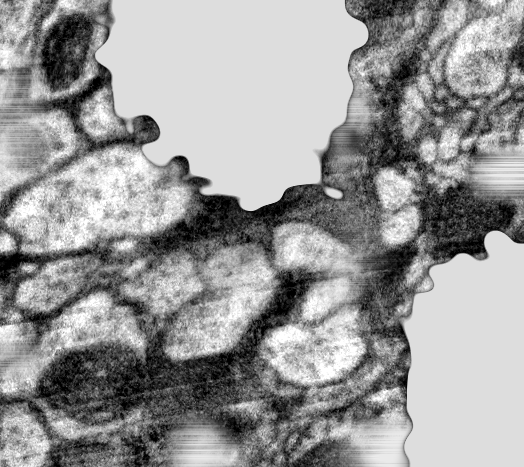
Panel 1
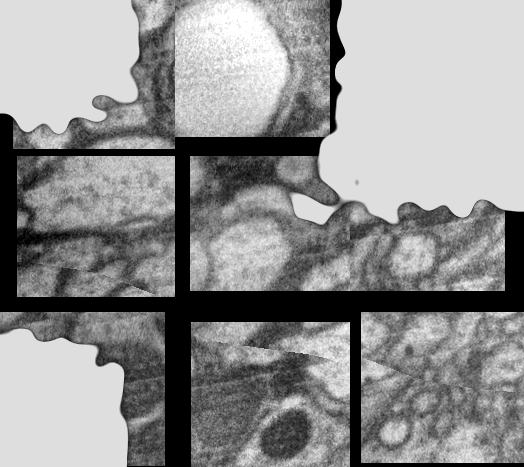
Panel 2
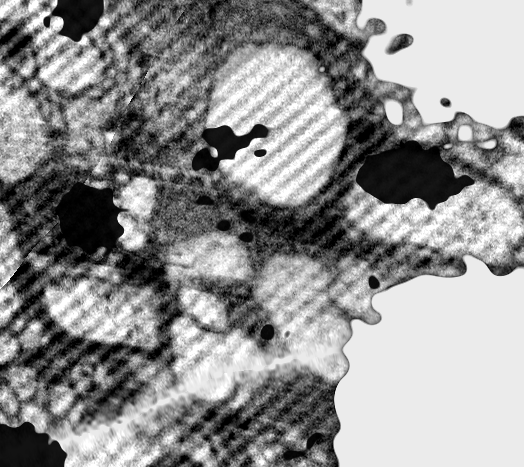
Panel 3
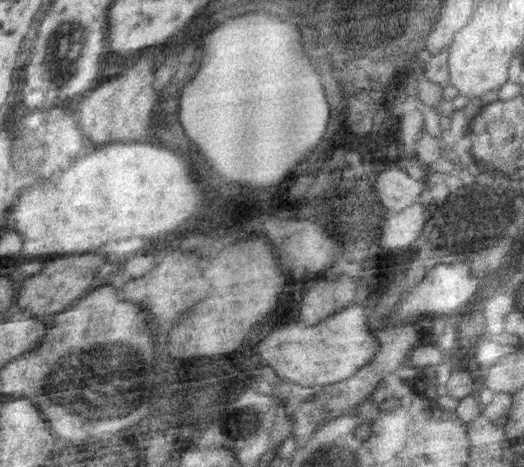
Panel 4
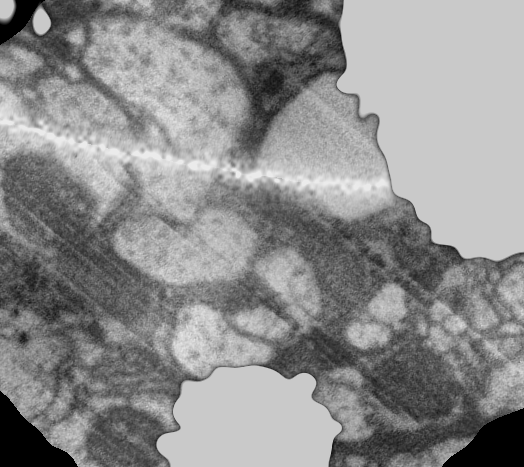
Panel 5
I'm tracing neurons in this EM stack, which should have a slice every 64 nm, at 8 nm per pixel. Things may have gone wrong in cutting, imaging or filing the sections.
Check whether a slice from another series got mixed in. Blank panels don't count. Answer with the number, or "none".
none

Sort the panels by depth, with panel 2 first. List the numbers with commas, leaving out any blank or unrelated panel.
2, 4, 1, 5, 3

